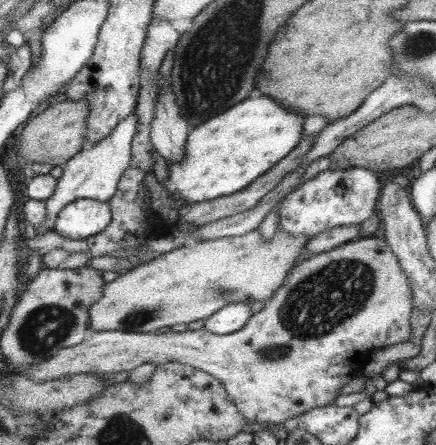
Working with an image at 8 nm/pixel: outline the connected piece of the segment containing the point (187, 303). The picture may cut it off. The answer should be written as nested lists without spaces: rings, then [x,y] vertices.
[[[258,229],[244,235],[220,237],[211,240],[185,243],[160,256],[140,263],[130,271],[122,272],[115,280],[105,284],[102,297],[88,308],[88,334],[98,331],[121,331],[128,333],[150,333],[173,324],[188,324],[204,320],[220,308],[233,303],[252,305],[268,301],[284,281],[291,268],[298,262],[300,252],[309,238],[306,235],[288,235],[276,229],[272,238],[262,239]]]

